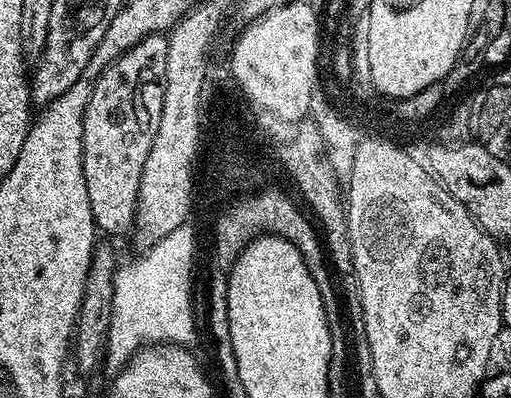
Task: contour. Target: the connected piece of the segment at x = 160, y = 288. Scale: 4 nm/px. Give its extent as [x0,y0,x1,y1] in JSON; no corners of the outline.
[103,224,197,379]

